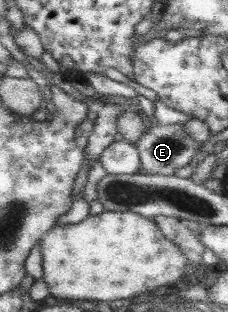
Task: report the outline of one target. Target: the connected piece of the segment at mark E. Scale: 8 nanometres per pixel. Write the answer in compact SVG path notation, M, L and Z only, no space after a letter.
M153 121L135 142L142 173L173 175L176 169L195 161L201 142L185 132L183 123Z

